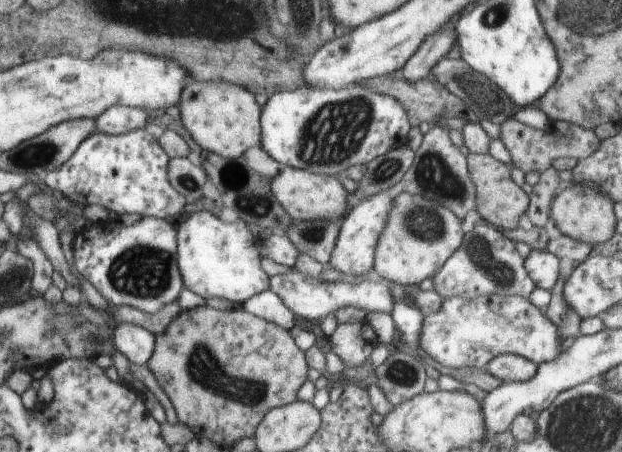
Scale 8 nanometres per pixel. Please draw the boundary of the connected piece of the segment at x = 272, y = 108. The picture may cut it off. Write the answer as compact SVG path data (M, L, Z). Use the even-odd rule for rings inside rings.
M353 84L346 88L297 88L275 92L262 106L261 147L281 167L336 176L353 165L365 165L389 150L405 146L410 123L396 99Z

